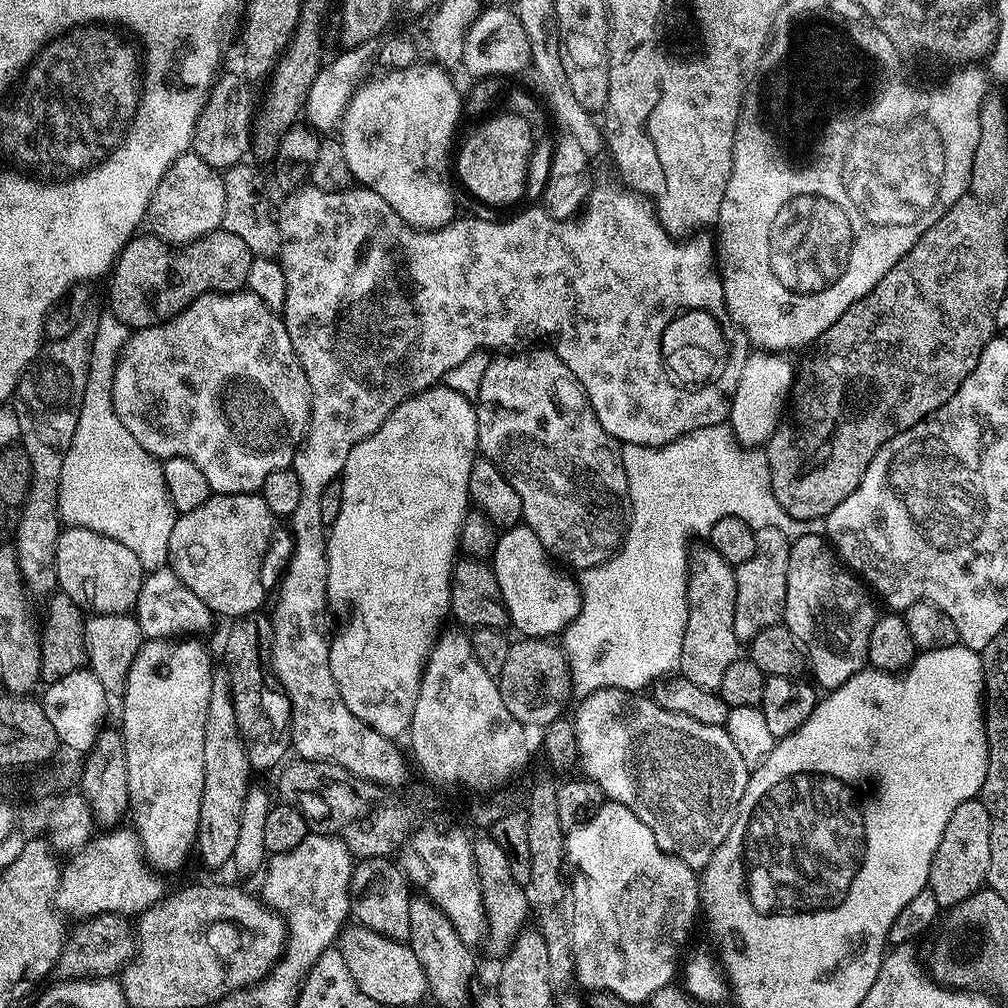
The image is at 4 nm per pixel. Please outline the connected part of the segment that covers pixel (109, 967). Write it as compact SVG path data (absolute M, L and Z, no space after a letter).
M107 912L101 916L89 916L83 922L77 923L76 930L71 931L70 937L64 945L64 952L60 955L58 972L64 978L116 978L132 963L138 953L138 932L133 921L126 916L119 916L116 912Z

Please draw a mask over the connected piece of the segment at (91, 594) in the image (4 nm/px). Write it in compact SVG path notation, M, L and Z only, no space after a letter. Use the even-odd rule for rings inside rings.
M68 526L56 540L56 582L59 591L80 607L105 616L128 614L136 607L146 569L130 546L122 546L109 536L98 534L90 526Z

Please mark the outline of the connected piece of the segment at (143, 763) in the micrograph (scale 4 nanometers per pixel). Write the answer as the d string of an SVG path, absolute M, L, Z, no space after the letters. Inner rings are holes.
M181 639L168 656L168 668L133 664L122 693L130 820L132 816L145 853L158 870L183 866L188 847L195 845L202 810L206 706L210 706L214 661L196 640Z

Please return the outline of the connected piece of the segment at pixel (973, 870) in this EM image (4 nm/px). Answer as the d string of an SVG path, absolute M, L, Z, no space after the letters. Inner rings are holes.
M979 798L967 800L954 810L954 814L950 814L950 822L946 822L946 830L942 830L942 842L938 842L938 850L934 850L934 858L930 862L928 889L934 898L938 898L941 909L947 910L970 898L970 894L981 891L989 870L990 814Z

